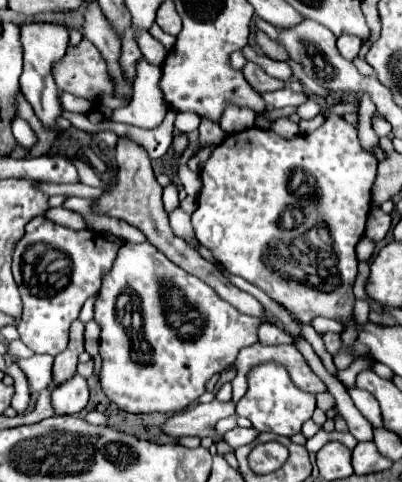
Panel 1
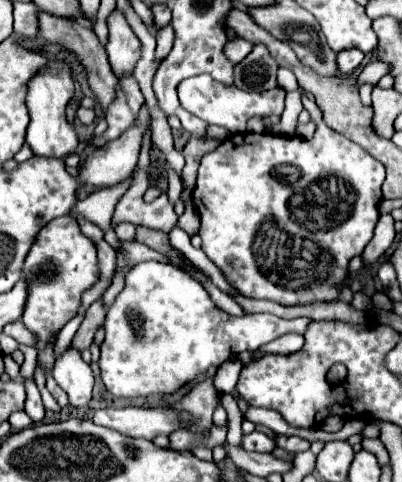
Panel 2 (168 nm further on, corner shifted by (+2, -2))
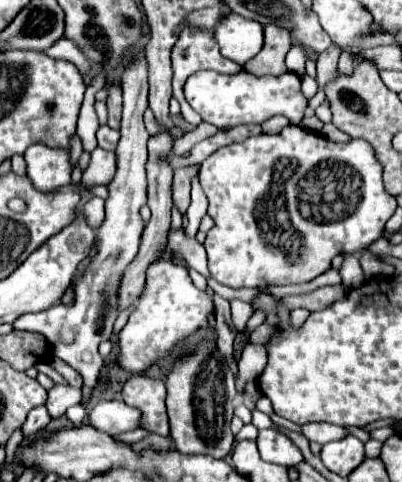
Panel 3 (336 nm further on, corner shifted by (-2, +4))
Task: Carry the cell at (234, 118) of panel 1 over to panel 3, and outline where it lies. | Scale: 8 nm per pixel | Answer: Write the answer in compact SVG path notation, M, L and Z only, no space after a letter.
M204 70L204 72L198 72L188 78L188 82L184 86L184 94L186 94L186 100L190 102L190 106L202 116L202 120L214 124L216 128L234 128L240 124L262 124L264 120L268 120L276 114L290 118L292 124L300 124L304 118L304 110L308 108L308 98L302 94L302 88L300 88L300 78L296 78L296 74L292 74L292 72L286 72L282 76L256 78L254 74L248 74L244 70L240 70L238 74L232 74L232 76Z

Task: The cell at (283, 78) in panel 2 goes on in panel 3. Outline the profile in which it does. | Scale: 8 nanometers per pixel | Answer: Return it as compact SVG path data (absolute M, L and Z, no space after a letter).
M292 44L290 52L286 54L286 66L288 66L288 70L290 70L290 72L296 72L298 76L304 76L304 62L306 62L304 46Z

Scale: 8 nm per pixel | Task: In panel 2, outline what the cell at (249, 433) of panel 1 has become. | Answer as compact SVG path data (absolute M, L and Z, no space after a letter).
M254 430L252 434L244 434L242 436L242 448L244 450L254 450L254 452L272 452L272 448L276 446L274 440L270 440L264 432Z

